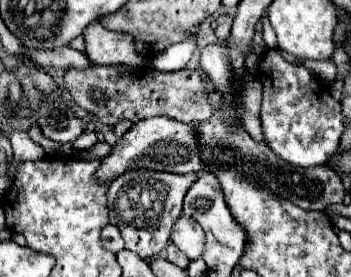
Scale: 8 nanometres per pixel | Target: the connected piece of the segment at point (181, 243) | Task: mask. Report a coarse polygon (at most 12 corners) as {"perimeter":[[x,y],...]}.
{"perimeter":[[180,216],[172,242],[196,260],[204,252],[206,236],[198,222]]}

